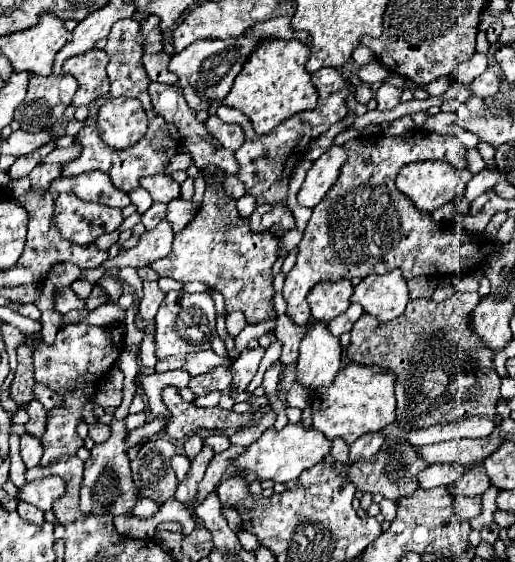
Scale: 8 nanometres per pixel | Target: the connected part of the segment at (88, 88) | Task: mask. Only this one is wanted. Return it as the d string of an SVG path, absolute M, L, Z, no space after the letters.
M92 49L86 51L84 55L70 57L64 63L64 73L70 73L78 81L78 91L72 99L74 107L88 105L92 99L102 97L108 93L110 83L106 75L106 65L108 65L108 55L102 49Z

